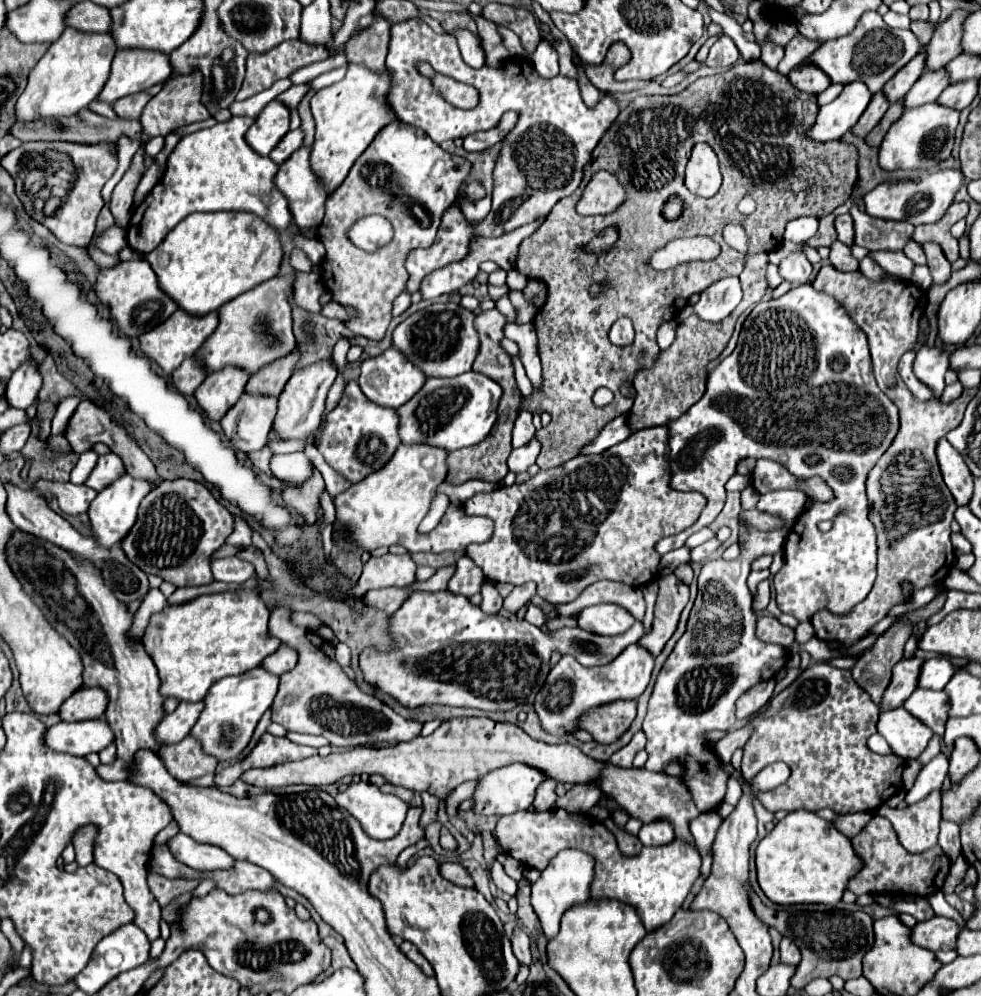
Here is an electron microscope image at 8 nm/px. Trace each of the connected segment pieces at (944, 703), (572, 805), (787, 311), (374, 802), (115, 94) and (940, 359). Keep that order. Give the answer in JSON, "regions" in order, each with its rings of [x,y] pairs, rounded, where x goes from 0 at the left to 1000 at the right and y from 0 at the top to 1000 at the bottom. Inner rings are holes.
{"regions":[[[[934,692],[930,700],[922,706],[922,712],[936,720],[942,728],[948,728],[952,736],[959,742],[959,755],[968,763],[970,749],[965,750],[961,745],[964,722],[966,722],[966,700],[962,694],[948,694],[948,692]]],[[[601,784],[597,788],[583,788],[575,800],[569,800],[567,810],[573,810],[581,816],[599,816],[612,800],[612,788]]],[[[820,284],[820,286],[811,286],[807,288],[801,296],[797,296],[795,300],[785,300],[785,302],[775,302],[767,314],[760,318],[758,326],[756,326],[756,332],[754,332],[754,340],[752,340],[752,346],[750,350],[740,358],[736,360],[728,372],[722,374],[722,383],[720,383],[720,395],[718,399],[705,407],[693,421],[689,423],[683,423],[681,425],[681,431],[683,431],[683,469],[685,469],[685,483],[683,483],[683,489],[685,491],[691,491],[691,493],[714,493],[716,497],[720,497],[722,501],[722,507],[720,511],[716,513],[714,521],[701,529],[699,533],[691,535],[691,537],[685,537],[685,539],[677,539],[669,545],[669,553],[673,557],[685,553],[685,551],[691,551],[699,545],[699,541],[714,533],[716,529],[724,527],[732,515],[736,513],[740,504],[740,491],[739,487],[742,481],[750,475],[750,469],[752,463],[759,459],[771,459],[771,461],[787,461],[787,463],[793,463],[797,467],[801,467],[801,471],[805,475],[809,475],[811,479],[828,479],[828,477],[836,477],[840,479],[840,483],[850,491],[852,499],[850,503],[846,505],[830,505],[822,515],[818,515],[813,519],[813,523],[809,525],[803,541],[801,541],[801,547],[799,547],[799,569],[789,577],[789,589],[791,589],[791,603],[793,603],[793,609],[797,615],[803,615],[803,617],[809,617],[813,623],[826,623],[826,619],[836,613],[836,611],[846,611],[850,615],[864,615],[875,603],[879,603],[887,591],[889,591],[889,585],[893,581],[893,531],[885,519],[885,499],[883,499],[883,479],[889,471],[889,467],[895,465],[895,461],[899,459],[899,455],[905,451],[905,447],[911,443],[911,439],[915,437],[915,431],[917,431],[917,419],[915,419],[915,409],[897,393],[897,389],[893,387],[891,383],[891,377],[889,377],[889,368],[887,368],[887,352],[885,352],[885,342],[883,342],[883,336],[881,332],[862,316],[860,308],[848,300],[846,296],[842,294],[834,294],[826,284]],[[848,521],[848,531],[838,535],[834,531],[834,525],[836,523],[844,523]]],[[[365,784],[351,796],[343,798],[347,810],[363,820],[373,838],[381,842],[400,842],[414,820],[416,808],[398,796],[389,796],[383,788]]],[[[122,49],[114,61],[112,77],[100,95],[100,101],[116,103],[128,95],[143,93],[155,85],[167,83],[173,75],[171,55],[147,49]]],[[[942,346],[934,354],[930,372],[950,393],[950,401],[958,401],[960,399],[962,377],[964,377],[964,370],[966,370],[966,354],[970,350],[972,348],[966,348],[966,346],[952,348],[952,350],[948,350],[948,348]]]]}

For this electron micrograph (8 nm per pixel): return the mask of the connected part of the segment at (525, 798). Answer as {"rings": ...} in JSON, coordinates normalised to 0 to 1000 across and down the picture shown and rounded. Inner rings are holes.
{"rings":[[[524,766],[524,768],[516,768],[512,772],[506,772],[489,782],[489,788],[483,796],[483,814],[491,816],[491,818],[502,818],[502,816],[518,818],[524,814],[538,812],[542,808],[548,788],[559,782],[561,780],[557,780],[557,776],[552,776],[552,772],[544,772],[542,768],[532,768],[532,766]]]}

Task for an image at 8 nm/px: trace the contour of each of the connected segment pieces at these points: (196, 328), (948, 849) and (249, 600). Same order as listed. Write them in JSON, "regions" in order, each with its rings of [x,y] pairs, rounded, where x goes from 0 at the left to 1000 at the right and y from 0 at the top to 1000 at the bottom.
{"regions":[[[[181,310],[173,320],[157,328],[155,332],[143,336],[143,352],[161,364],[161,368],[173,377],[190,358],[196,358],[198,352],[218,334],[222,326],[222,314],[212,314],[210,318],[194,318],[186,310]]],[[[959,823],[956,847],[968,861],[969,865],[972,865],[981,855],[978,836],[979,831],[976,827]]],[[[251,591],[204,597],[192,605],[169,607],[165,615],[157,615],[145,646],[161,672],[165,700],[206,704],[210,694],[226,680],[263,670],[271,658],[285,650],[285,644],[273,638],[273,617],[265,597]]]]}

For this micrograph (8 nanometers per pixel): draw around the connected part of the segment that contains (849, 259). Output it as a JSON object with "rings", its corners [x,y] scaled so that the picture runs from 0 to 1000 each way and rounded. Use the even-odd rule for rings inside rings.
{"rings":[[[850,242],[846,250],[846,264],[856,272],[873,272],[875,262],[866,256],[866,248],[858,242]]]}

